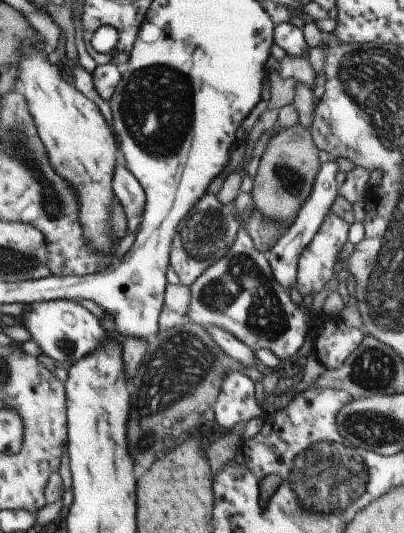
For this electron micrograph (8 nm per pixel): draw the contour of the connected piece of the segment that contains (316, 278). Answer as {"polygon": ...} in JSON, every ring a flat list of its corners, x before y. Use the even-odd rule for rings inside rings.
{"polygon":[[330,212,324,223,320,226,318,233,314,236,312,242,303,250,298,260,296,272,296,289,302,296,316,295,322,291,326,284,336,275,334,274,334,265,340,259,340,252,346,242,348,242,349,224,342,218]]}

